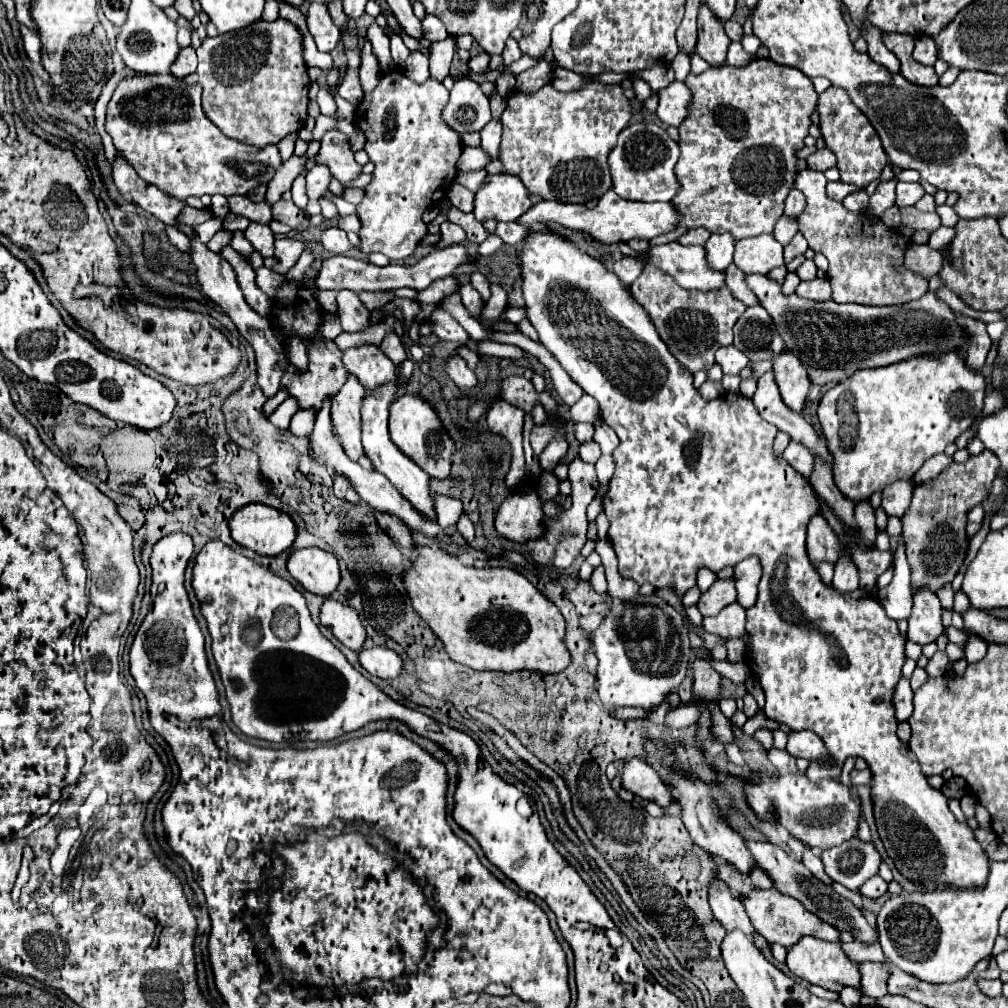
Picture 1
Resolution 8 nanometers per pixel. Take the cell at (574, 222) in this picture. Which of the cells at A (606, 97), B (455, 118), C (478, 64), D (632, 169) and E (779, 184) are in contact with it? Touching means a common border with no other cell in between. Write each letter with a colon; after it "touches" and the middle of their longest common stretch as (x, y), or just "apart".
A: touches (560, 201)
B: apart
C: apart
D: touches (637, 200)
E: touches (673, 226)

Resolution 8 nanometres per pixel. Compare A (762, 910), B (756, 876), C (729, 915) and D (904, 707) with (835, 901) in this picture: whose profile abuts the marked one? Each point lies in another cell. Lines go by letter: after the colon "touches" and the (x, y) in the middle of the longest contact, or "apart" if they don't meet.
A: touches (807, 909)
B: touches (765, 874)
C: apart
D: apart

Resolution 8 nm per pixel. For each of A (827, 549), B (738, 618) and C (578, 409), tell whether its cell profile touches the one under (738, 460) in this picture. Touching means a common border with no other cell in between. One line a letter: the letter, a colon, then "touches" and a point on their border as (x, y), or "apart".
A: touches (805, 539)
B: touches (746, 619)
C: touches (597, 403)

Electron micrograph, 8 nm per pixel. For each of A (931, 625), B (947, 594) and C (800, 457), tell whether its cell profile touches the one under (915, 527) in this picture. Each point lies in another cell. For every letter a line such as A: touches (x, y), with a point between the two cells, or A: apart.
A: touches (925, 585)
B: touches (942, 585)
C: apart

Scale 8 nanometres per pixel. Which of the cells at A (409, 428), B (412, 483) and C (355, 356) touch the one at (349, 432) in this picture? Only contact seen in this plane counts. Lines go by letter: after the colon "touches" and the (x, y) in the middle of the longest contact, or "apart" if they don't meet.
A: apart
B: touches (360, 424)
C: touches (359, 381)

